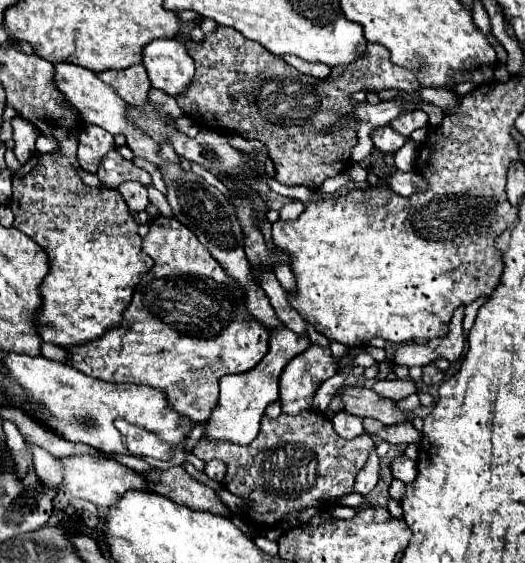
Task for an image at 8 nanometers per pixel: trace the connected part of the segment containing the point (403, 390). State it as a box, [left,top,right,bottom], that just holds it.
[372,378,418,400]

